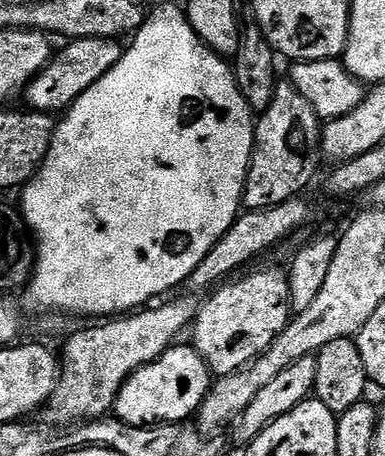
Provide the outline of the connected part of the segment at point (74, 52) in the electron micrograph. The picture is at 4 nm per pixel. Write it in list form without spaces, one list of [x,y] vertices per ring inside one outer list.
[[[115,39],[70,40],[49,65],[35,76],[24,91],[24,97],[31,111],[58,116],[70,109],[72,103],[80,100],[100,76],[108,76],[112,68],[122,58],[123,47]]]

